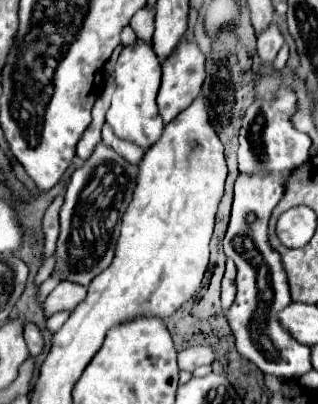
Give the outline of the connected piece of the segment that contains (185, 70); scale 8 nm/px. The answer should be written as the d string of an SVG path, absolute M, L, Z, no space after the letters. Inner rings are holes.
M182 41L176 51L162 61L162 85L158 91L158 107L164 123L170 123L182 109L186 109L200 93L202 83L206 79L206 69L204 69L204 55L198 49L194 41Z

